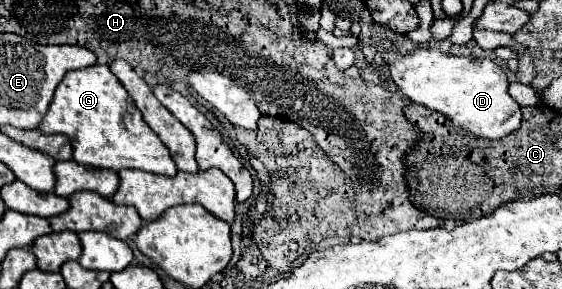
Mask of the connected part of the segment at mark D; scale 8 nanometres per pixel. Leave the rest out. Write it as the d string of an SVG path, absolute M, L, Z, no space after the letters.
M414 49L412 53L386 51L382 57L402 95L418 105L442 113L454 127L484 139L502 139L520 127L520 105L508 93L506 73L494 65L492 59L444 55L436 49Z

